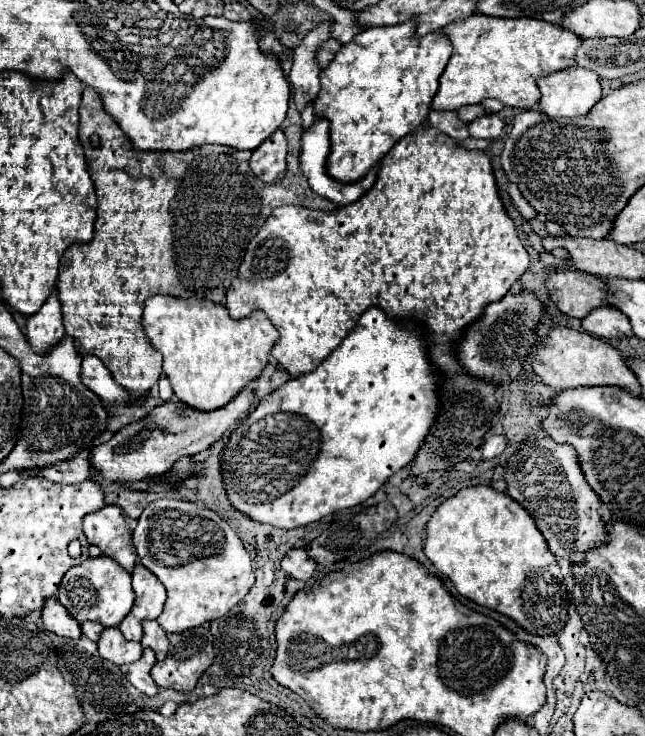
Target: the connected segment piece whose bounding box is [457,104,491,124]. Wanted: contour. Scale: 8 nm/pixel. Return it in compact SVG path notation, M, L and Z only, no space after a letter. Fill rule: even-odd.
M477 104L477 106L461 106L459 110L457 110L457 116L459 116L459 120L463 120L465 124L469 124L469 122L473 122L475 118L479 118L479 116L483 116L483 114L491 113L489 110L485 110L481 104Z

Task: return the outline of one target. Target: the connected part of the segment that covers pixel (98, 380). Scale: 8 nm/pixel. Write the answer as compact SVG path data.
M81 346L79 348L79 354L81 354L81 380L83 384L93 390L101 400L107 400L107 402L115 402L119 396L127 394L123 388L119 388L115 384L115 380L111 378L109 370L105 368L105 364L97 358L97 356L91 356L91 354L85 354Z

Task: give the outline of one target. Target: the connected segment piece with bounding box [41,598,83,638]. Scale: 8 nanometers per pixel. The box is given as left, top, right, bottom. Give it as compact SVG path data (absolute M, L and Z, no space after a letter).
M47 600L45 608L43 608L43 624L49 632L57 634L57 636L65 636L65 638L81 638L81 624L77 620L73 620L73 616L69 616L69 612L55 600Z

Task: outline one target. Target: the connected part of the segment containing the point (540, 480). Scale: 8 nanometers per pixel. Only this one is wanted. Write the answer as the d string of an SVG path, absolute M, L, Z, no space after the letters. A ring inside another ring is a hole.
M527 440L511 458L505 470L507 494L519 502L535 520L545 536L549 550L571 564L583 562L585 554L609 542L607 526L599 514L599 496L581 474L573 446L561 446L551 440Z

